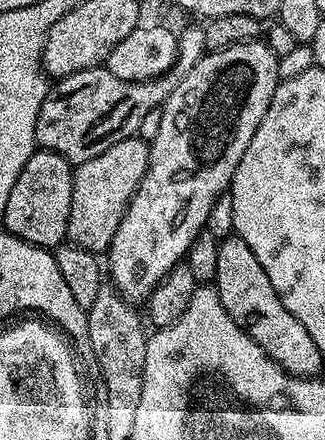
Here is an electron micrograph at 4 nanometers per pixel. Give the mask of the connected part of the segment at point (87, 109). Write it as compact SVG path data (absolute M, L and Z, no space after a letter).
M195 25L198 26L187 26L183 31L181 29L178 31L179 51L175 57L175 63L164 74L148 82L126 82L113 76L113 72L109 72L103 66L95 66L92 70L82 70L67 78L58 79L48 89L47 98L41 104L41 112L37 116L35 129L36 143L44 150L57 152L70 163L78 164L85 160L93 160L93 156L101 156L105 148L113 148L113 144L135 136L144 115L153 108L162 107L167 97L173 92L173 88L177 88L177 84L181 84L181 80L185 80L185 76L189 76L189 72L193 72L195 65L203 59L207 50L205 30L202 25Z

